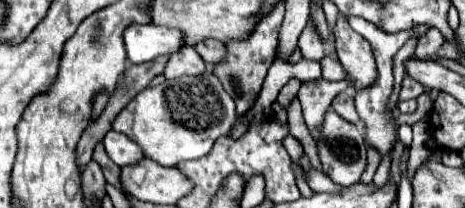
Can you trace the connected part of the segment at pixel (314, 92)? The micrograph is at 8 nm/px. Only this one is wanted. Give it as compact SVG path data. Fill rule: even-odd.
M323 78L302 83L300 92L298 92L298 100L302 104L306 126L310 134L314 136L314 140L320 140L322 136L324 112L328 110L332 96L352 85L353 81L328 81Z

